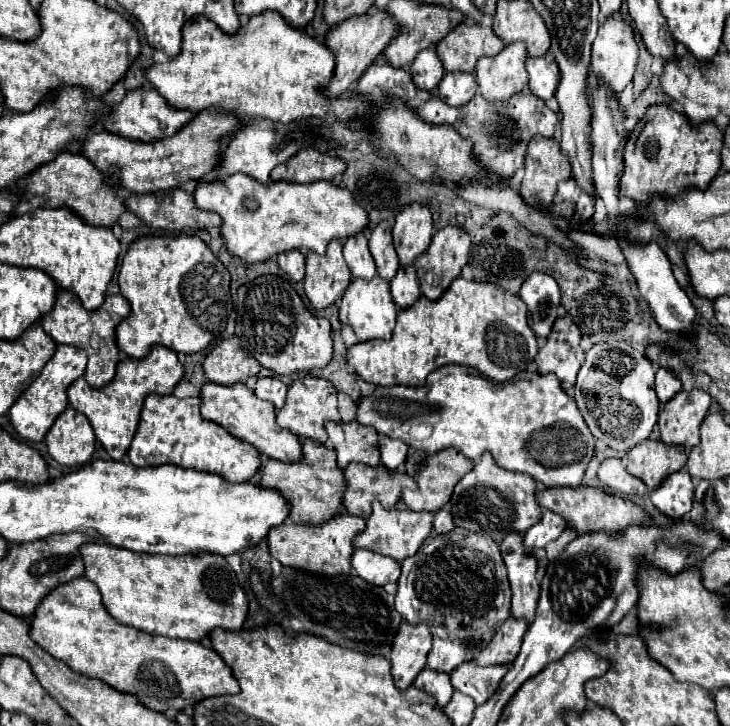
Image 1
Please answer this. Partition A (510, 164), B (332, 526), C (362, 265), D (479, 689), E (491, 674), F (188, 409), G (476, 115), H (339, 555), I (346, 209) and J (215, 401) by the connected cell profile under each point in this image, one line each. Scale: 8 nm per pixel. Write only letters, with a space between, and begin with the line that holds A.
A G
B H
C
D E
F
I
J

